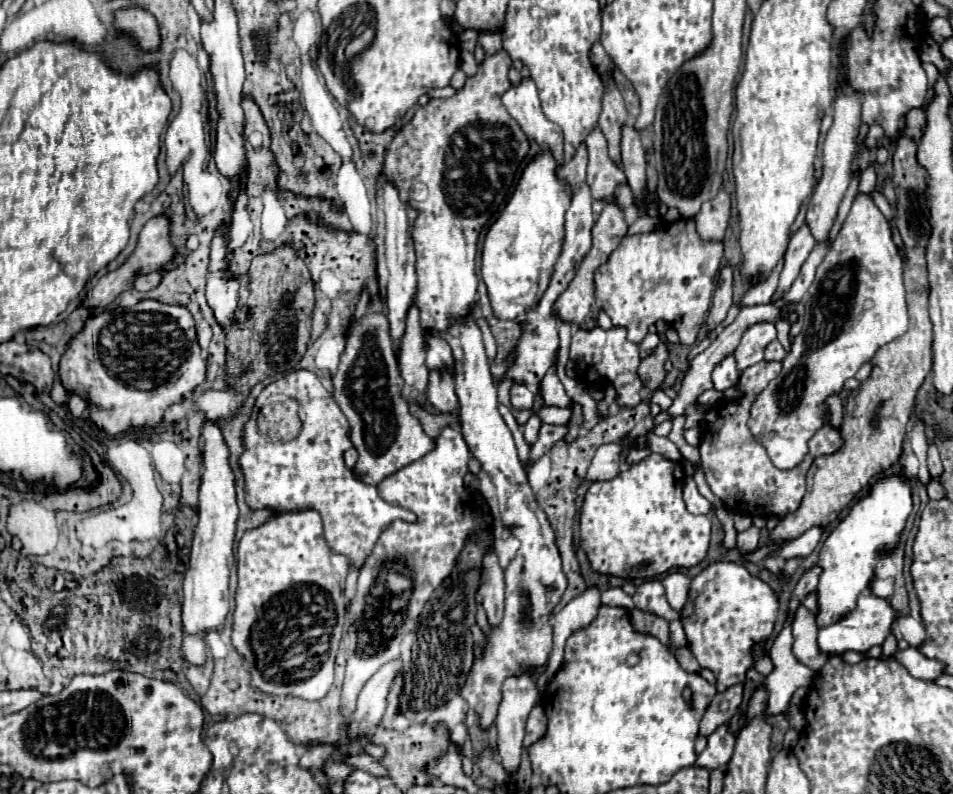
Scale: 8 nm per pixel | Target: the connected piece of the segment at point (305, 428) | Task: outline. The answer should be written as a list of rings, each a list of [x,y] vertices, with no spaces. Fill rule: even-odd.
[[[300,369],[270,383],[258,397],[254,413],[244,427],[240,467],[246,477],[246,501],[252,509],[316,509],[322,515],[324,537],[330,549],[344,553],[354,565],[362,567],[372,545],[378,541],[380,531],[386,529],[390,521],[414,521],[416,515],[382,501],[376,487],[356,481],[352,469],[348,469],[342,459],[342,453],[348,447],[352,447],[352,443],[348,439],[348,421],[344,413],[326,393],[320,379],[314,373]],[[286,399],[298,401],[298,417],[302,421],[300,435],[292,441],[270,441],[258,429],[260,409],[284,403]]]

